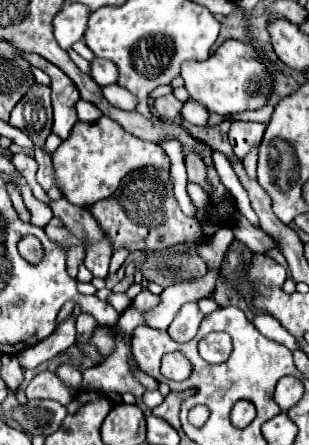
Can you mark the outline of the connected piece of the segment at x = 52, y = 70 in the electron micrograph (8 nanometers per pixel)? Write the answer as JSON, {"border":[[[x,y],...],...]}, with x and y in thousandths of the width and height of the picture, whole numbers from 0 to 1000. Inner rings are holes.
{"border":[[[71,119],[78,133],[91,133],[97,146],[149,160],[168,178],[162,200],[168,200],[168,240],[175,240],[175,281],[168,281],[168,299],[181,299],[201,317],[220,312],[233,285],[246,281],[252,263],[246,263],[246,227],[259,222],[259,209],[246,200],[246,191],[233,187],[233,178],[220,178],[220,169],[207,169],[175,142],[155,142],[136,128],[117,128],[110,119]]]}

